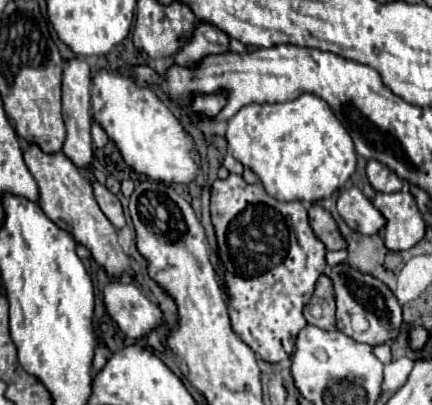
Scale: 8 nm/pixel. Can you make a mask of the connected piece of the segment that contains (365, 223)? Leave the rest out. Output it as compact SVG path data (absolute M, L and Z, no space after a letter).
M356 186L342 188L336 206L344 222L352 230L358 230L360 234L372 234L372 232L378 234L384 228L386 222L384 216L372 206L372 202Z

